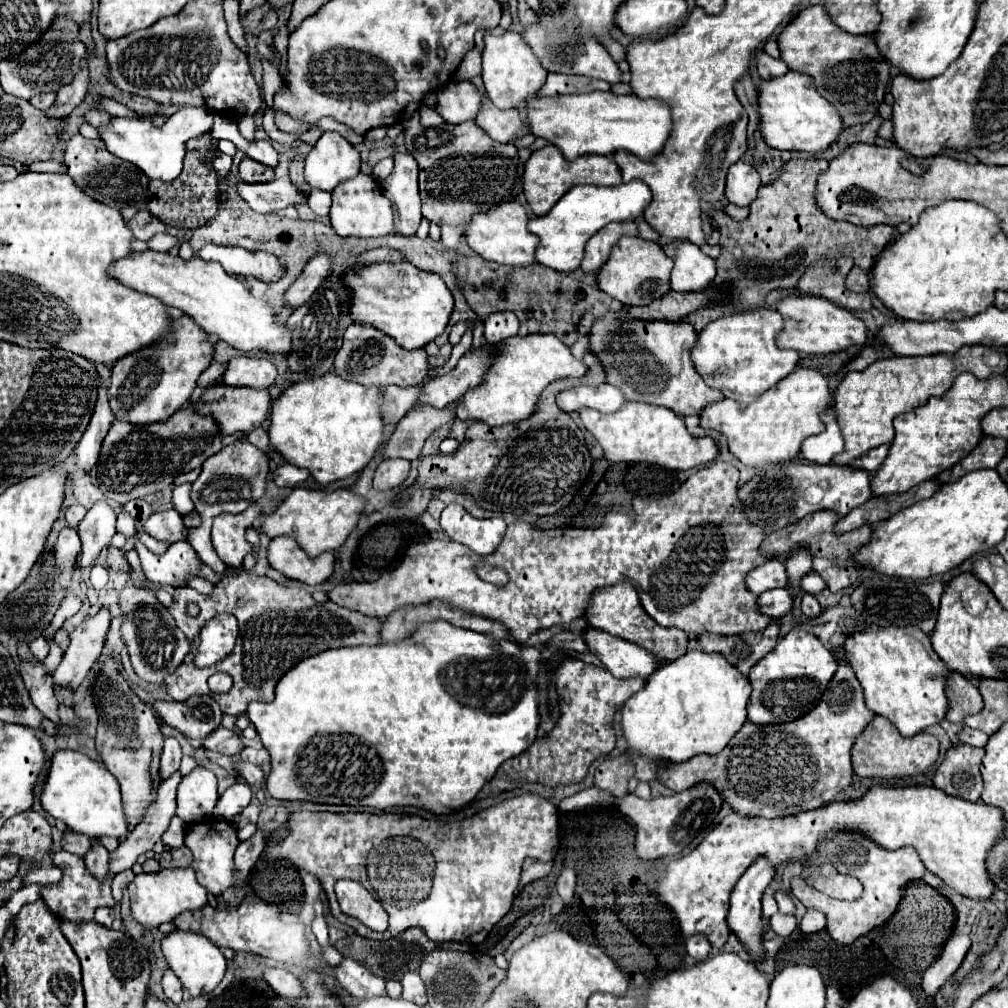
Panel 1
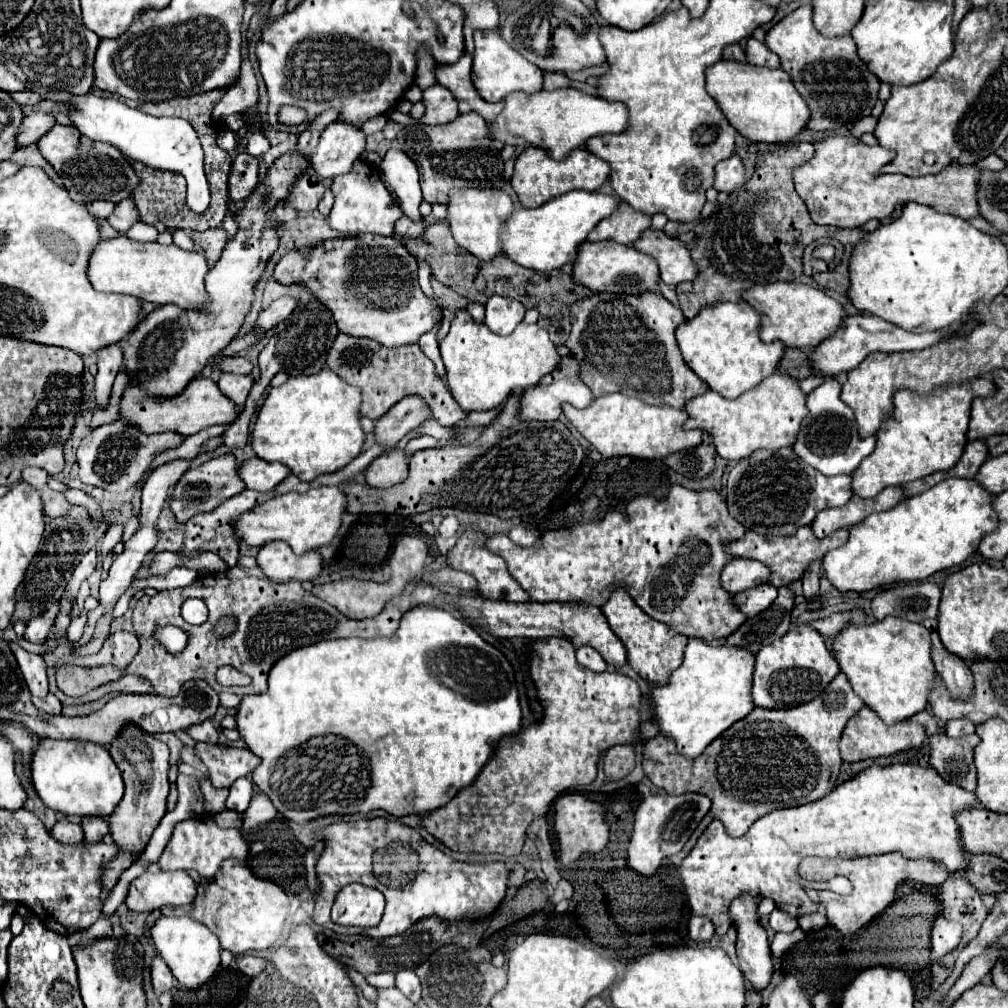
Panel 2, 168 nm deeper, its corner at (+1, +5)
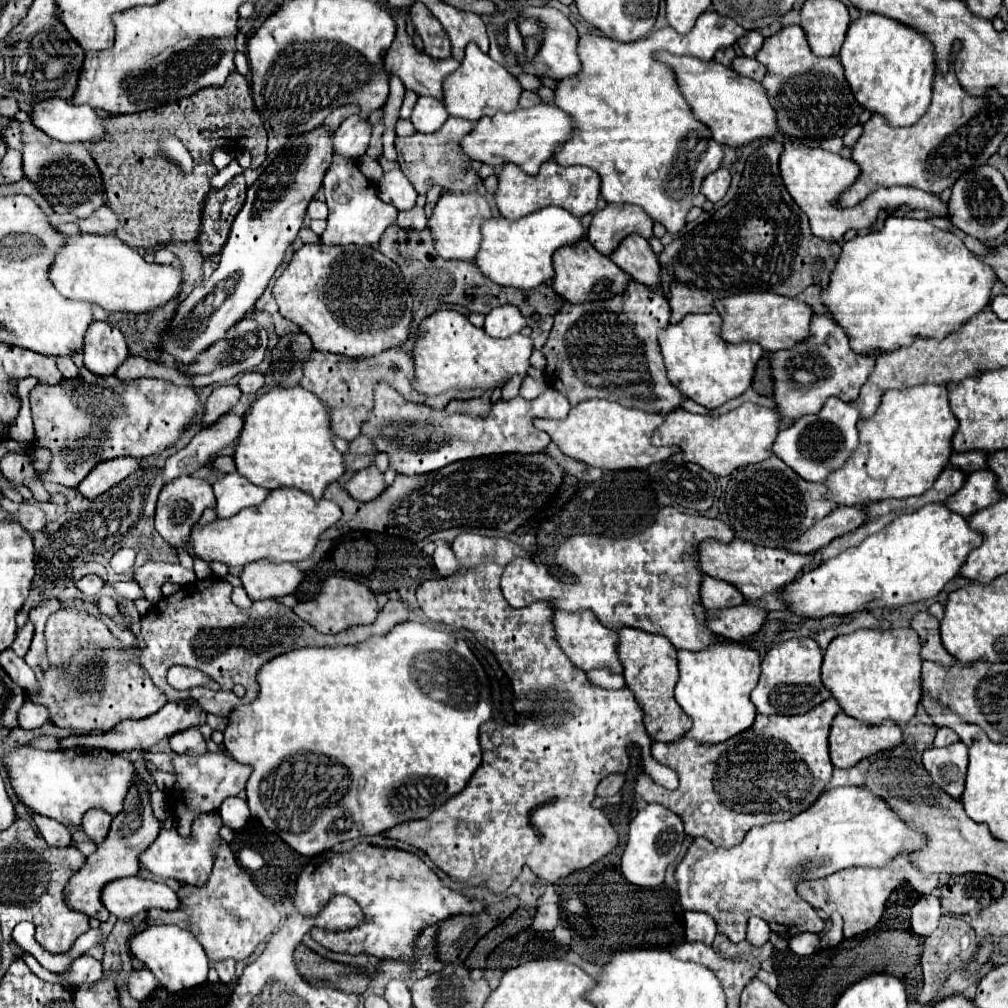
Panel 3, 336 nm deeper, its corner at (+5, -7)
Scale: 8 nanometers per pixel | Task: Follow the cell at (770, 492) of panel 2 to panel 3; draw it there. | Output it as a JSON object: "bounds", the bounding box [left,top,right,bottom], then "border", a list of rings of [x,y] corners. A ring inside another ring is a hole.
{"bounds":[725,457,837,547],"border":[[[779,457],[737,469],[725,489],[725,509],[735,537],[761,547],[787,547],[799,539],[813,521],[827,517],[837,505],[829,499],[825,483],[801,479]]]}

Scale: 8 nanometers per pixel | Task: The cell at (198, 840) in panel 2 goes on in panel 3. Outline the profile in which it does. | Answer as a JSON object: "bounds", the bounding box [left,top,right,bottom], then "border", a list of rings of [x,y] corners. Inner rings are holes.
{"bounds":[139,813,223,885],"border":[[[205,813],[193,821],[189,837],[181,837],[177,829],[161,827],[159,837],[151,843],[147,851],[143,851],[139,861],[143,867],[147,867],[157,877],[177,879],[179,883],[187,883],[187,885],[205,885],[213,869],[217,841],[221,841],[221,835],[219,835],[221,825],[223,823],[221,823],[219,813]]]}

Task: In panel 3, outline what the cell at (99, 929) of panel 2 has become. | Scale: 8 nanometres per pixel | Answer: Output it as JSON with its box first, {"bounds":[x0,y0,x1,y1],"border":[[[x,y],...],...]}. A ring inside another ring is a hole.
{"bounds":[23,952,103,987],"border":[[[28,952],[23,954],[23,960],[40,979],[50,983],[61,983],[67,987],[79,987],[79,985],[85,985],[85,983],[99,981],[103,977],[101,961],[97,961],[91,955],[81,955],[81,957],[73,959],[69,969],[63,975],[52,973],[43,968]]]}

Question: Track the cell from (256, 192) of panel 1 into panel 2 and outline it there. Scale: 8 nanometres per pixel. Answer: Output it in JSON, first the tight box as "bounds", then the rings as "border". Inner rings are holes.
{"bounds":[287,169,327,211],"border":[[[309,169],[305,175],[301,175],[301,179],[297,179],[287,203],[299,211],[301,209],[313,211],[313,209],[317,209],[325,189],[327,189],[325,181],[321,177],[317,177],[317,173],[313,169]]]}

